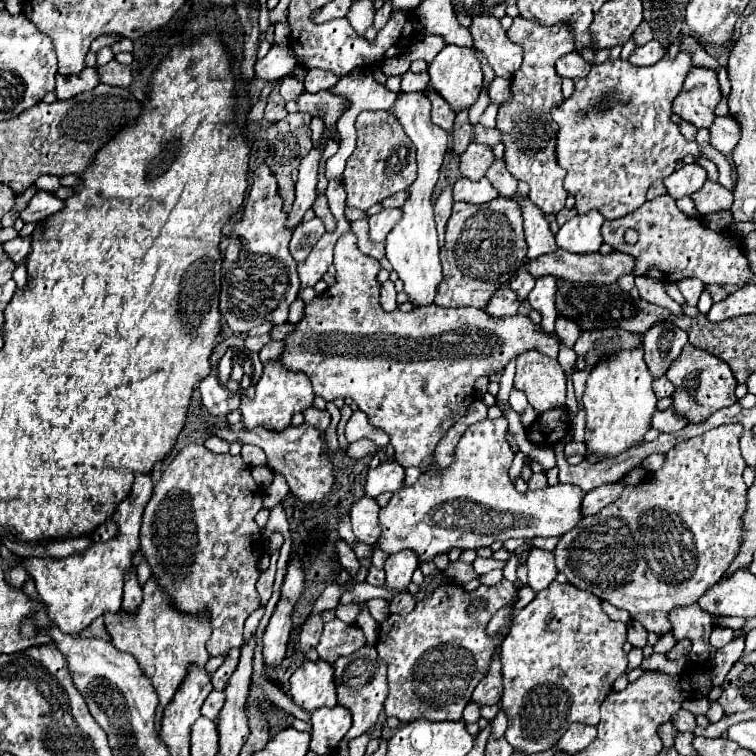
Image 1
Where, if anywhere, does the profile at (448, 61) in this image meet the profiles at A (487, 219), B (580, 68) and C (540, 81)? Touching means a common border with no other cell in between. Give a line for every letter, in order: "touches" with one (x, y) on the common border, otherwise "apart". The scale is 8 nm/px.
A: apart
B: apart
C: apart

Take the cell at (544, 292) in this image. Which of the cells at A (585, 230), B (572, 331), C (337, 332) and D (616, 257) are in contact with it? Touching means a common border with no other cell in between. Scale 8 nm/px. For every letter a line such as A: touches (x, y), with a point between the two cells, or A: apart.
A: apart
B: touches (554, 324)
C: touches (546, 330)
D: touches (548, 274)

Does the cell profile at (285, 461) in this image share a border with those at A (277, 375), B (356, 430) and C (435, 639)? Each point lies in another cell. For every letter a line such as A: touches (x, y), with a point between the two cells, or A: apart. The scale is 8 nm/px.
A: touches (264, 428)
B: apart
C: apart

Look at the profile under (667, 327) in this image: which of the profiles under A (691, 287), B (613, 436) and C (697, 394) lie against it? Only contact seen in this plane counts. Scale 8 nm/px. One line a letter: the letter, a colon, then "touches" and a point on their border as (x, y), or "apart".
A: apart
B: touches (646, 362)
C: touches (676, 356)

